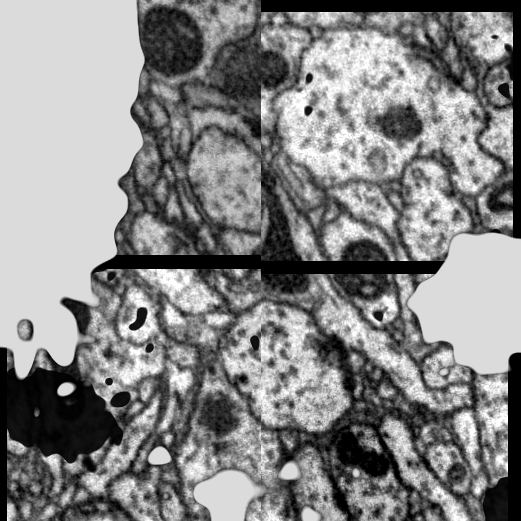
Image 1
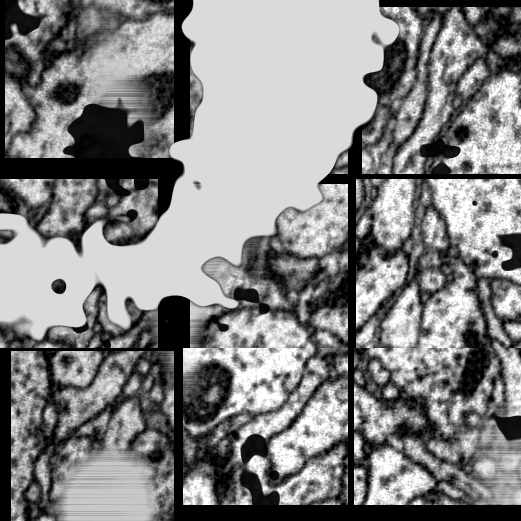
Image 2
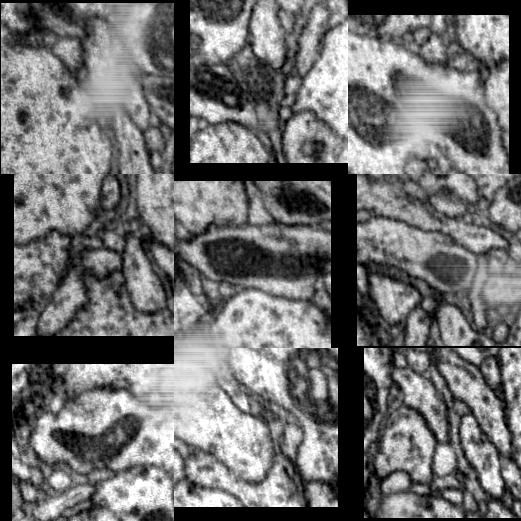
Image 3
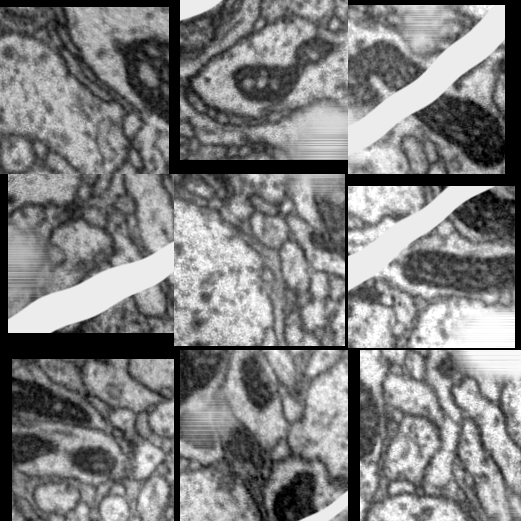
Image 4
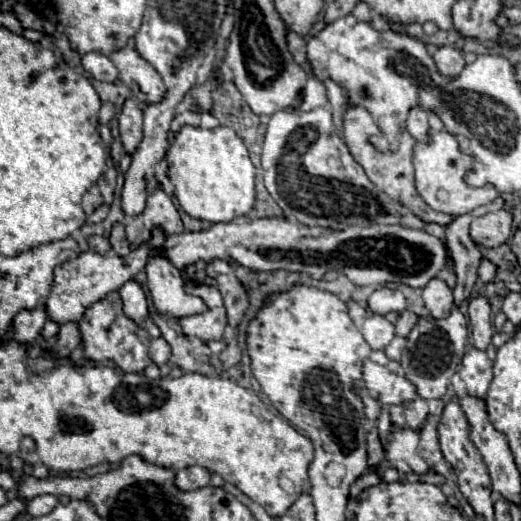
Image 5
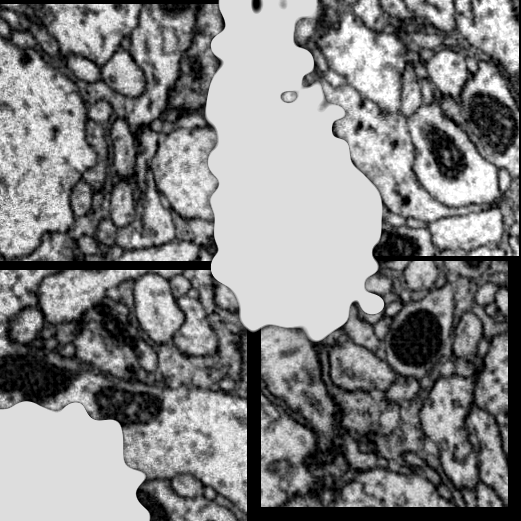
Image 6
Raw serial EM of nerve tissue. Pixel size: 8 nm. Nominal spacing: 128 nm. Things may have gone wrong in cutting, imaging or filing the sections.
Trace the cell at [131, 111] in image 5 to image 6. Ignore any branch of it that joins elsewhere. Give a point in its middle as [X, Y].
[125, 148]

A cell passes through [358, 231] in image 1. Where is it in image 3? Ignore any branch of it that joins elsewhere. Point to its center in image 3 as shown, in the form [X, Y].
[393, 300]

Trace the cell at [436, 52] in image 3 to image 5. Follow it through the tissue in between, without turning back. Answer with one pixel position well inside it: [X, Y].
[450, 60]

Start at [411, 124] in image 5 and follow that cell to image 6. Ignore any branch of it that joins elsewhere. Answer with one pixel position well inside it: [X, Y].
[411, 90]

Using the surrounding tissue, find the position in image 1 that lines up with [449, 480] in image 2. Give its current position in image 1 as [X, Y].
[84, 487]

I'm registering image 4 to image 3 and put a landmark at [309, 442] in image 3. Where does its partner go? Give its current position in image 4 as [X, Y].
[148, 131]

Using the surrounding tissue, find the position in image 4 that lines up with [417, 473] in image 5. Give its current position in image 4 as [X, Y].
[434, 482]

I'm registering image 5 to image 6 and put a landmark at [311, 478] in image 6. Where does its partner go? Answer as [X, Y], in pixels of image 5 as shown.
[324, 492]

